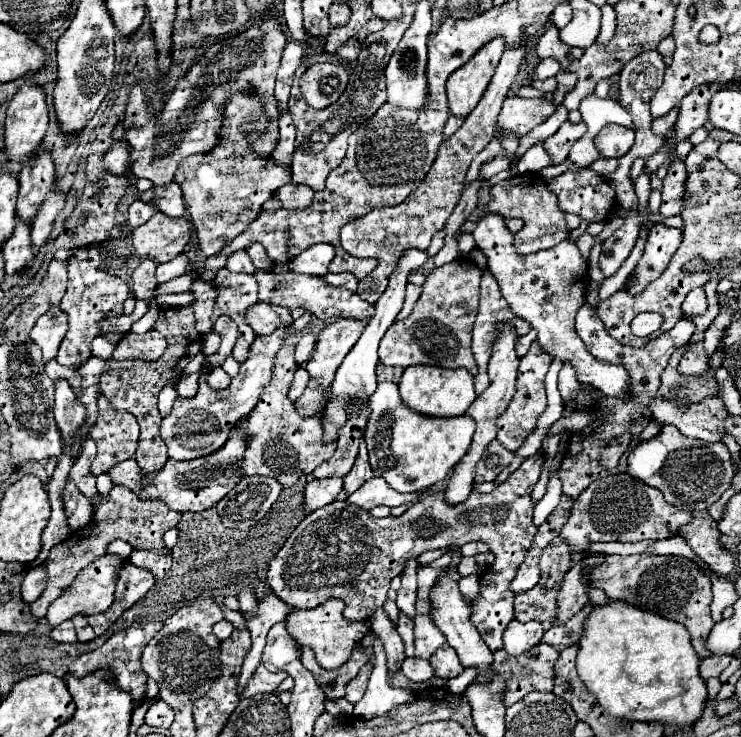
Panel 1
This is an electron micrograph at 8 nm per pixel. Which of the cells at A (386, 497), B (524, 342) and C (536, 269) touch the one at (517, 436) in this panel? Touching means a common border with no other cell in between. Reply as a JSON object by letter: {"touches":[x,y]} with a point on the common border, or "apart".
{"A":"apart","B":{"touches":[528,349]},"C":{"touches":[543,349]}}

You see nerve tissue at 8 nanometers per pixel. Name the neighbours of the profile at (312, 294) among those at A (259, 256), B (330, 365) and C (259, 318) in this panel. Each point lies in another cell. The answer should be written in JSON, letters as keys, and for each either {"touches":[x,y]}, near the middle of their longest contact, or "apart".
{"A":{"touches":[264,270]},"B":{"touches":[353,318]},"C":{"touches":[275,304]}}

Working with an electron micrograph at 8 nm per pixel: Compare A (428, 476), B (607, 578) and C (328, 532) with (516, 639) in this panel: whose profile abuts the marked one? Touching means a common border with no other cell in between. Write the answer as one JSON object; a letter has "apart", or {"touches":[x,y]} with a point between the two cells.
{"A":"apart","B":"apart","C":{"touches":[504,631]}}

